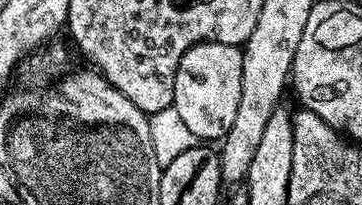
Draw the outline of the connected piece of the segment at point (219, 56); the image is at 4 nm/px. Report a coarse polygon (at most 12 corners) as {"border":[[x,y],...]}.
{"border":[[195,44],[174,102],[197,141],[223,141],[242,98],[243,51]]}

